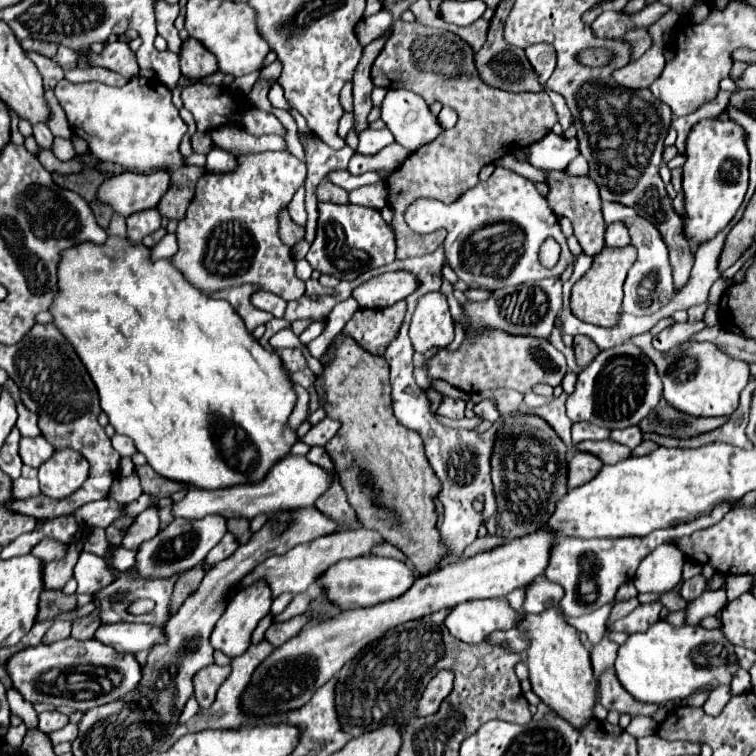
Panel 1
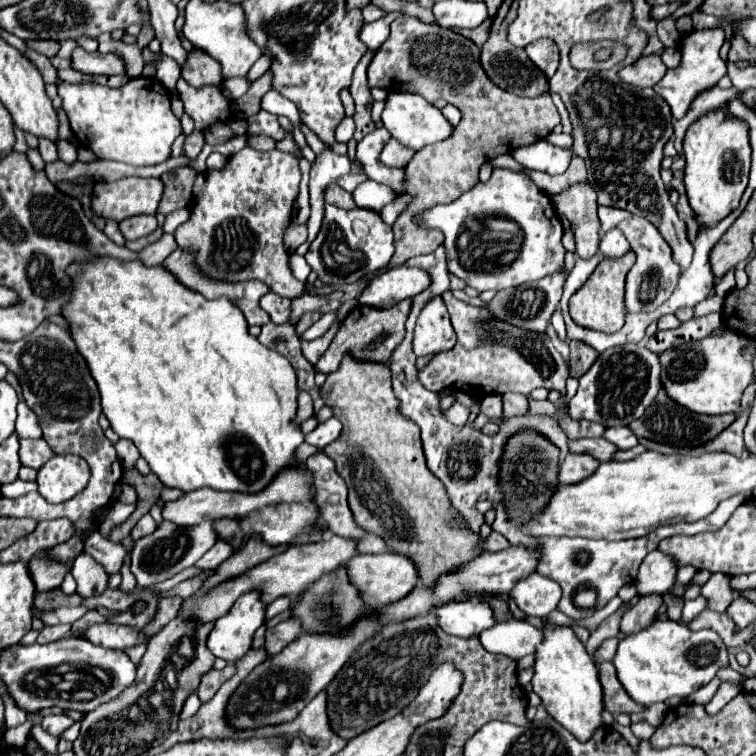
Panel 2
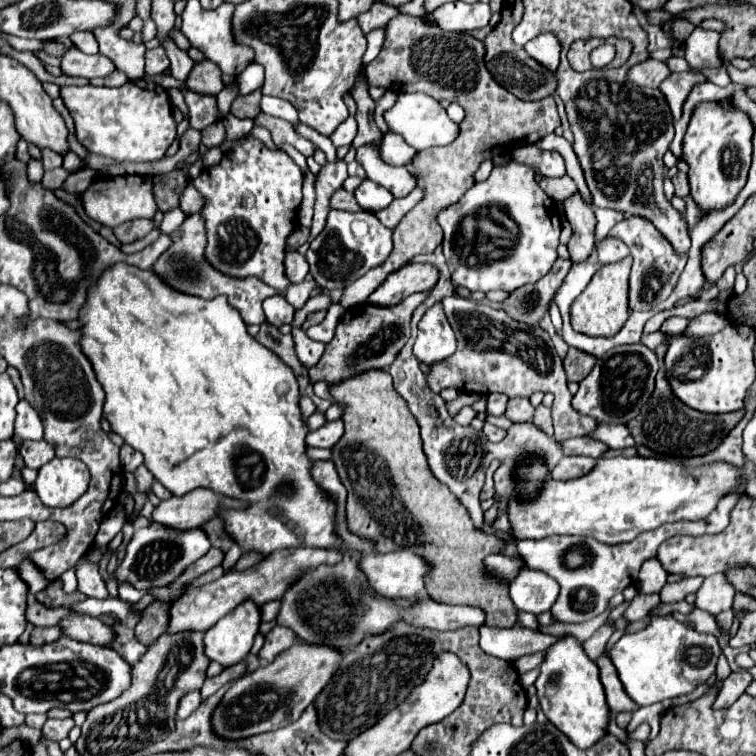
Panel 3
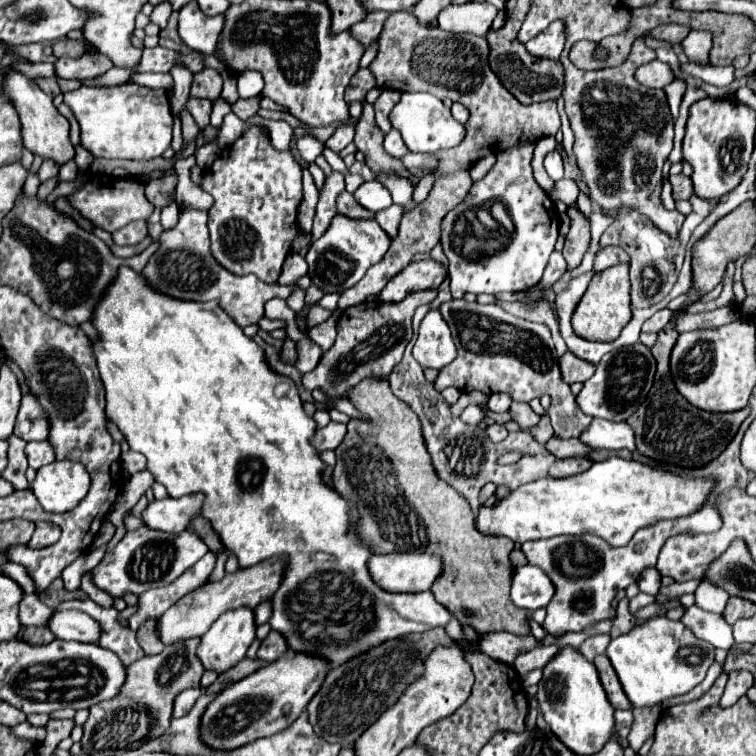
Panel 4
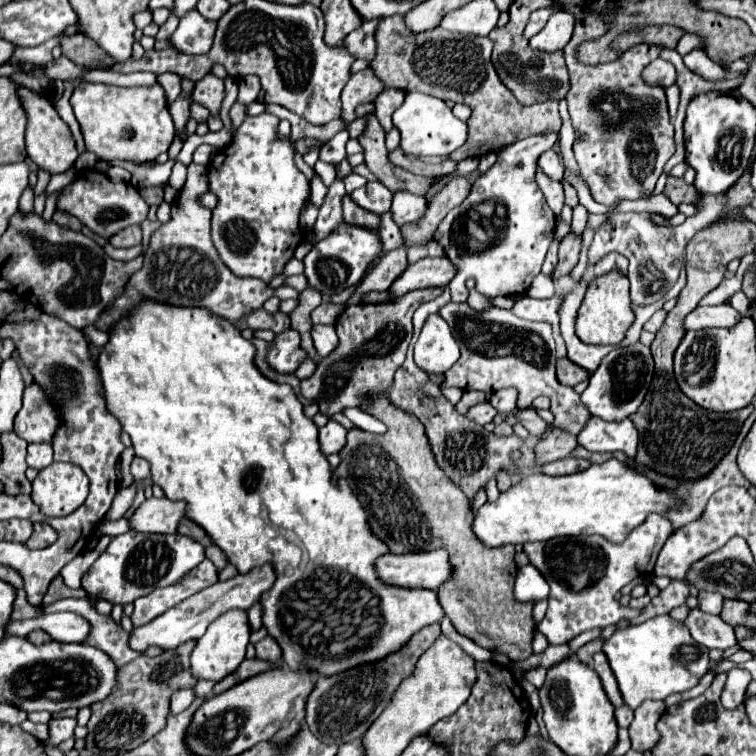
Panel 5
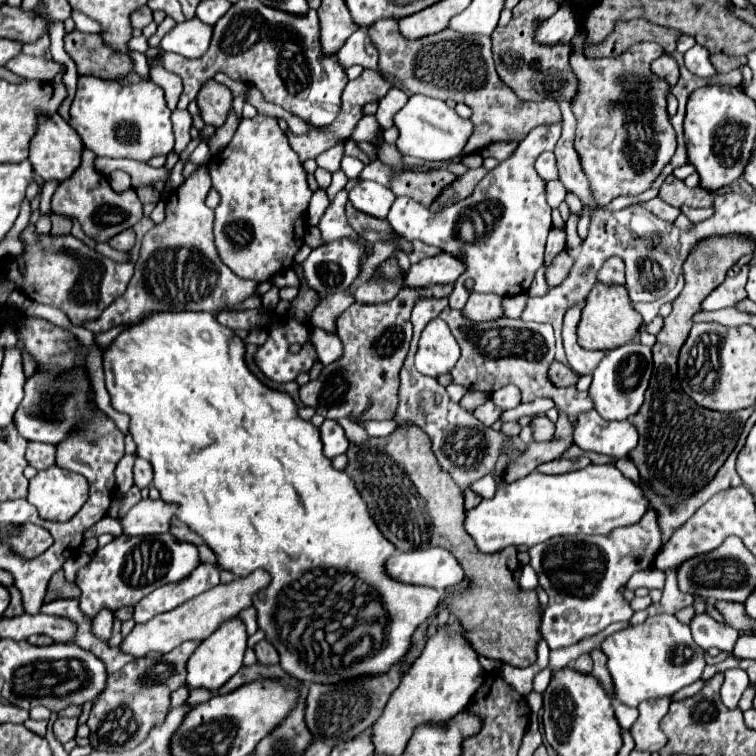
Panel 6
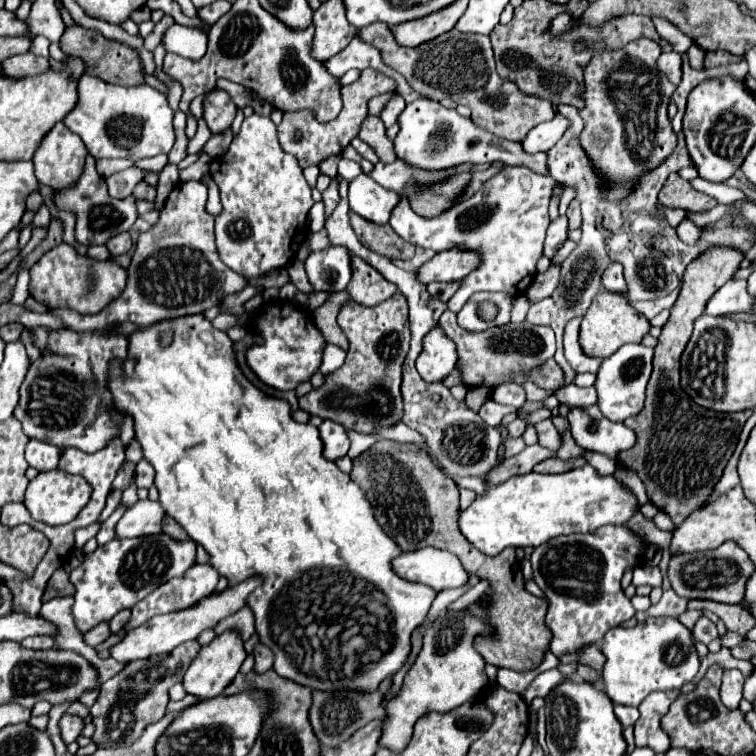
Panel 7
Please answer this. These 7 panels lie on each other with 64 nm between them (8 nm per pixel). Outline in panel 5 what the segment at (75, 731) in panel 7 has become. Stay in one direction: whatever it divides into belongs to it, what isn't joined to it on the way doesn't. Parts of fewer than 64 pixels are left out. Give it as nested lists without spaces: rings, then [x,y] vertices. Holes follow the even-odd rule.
[[[52,718],[48,726],[50,726],[50,742],[54,746],[58,746],[60,742],[64,742],[64,740],[74,736],[76,718]]]

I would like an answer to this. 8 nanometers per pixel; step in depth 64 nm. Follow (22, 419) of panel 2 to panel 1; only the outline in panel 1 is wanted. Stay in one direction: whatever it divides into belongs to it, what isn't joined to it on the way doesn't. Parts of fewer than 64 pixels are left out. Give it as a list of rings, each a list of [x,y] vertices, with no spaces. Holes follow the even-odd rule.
[[[18,404],[18,422],[16,428],[20,430],[22,436],[38,436],[40,428],[38,428],[38,416],[34,412],[30,412],[28,408],[24,408],[24,404]]]

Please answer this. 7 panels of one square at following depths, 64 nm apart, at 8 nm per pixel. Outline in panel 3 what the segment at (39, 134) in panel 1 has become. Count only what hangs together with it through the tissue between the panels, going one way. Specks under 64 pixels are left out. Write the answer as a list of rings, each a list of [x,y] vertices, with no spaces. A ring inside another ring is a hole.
[[[42,150],[42,166],[44,166],[44,172],[60,168],[62,166],[62,156],[58,156],[52,150]]]

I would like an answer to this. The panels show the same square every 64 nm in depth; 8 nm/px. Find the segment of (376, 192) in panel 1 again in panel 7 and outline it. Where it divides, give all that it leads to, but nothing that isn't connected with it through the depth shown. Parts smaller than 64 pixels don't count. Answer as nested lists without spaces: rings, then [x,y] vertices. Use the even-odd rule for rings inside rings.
[[[362,173],[350,180],[348,192],[350,210],[374,224],[388,224],[392,208],[400,202],[400,194],[384,189],[372,178]]]

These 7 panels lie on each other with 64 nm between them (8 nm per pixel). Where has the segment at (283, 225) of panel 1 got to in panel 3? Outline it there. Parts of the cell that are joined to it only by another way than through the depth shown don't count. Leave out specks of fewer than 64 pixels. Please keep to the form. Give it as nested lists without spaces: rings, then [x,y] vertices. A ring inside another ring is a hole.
[[[298,228],[290,238],[288,238],[288,250],[298,250],[304,242],[308,242],[308,230],[306,228]]]

